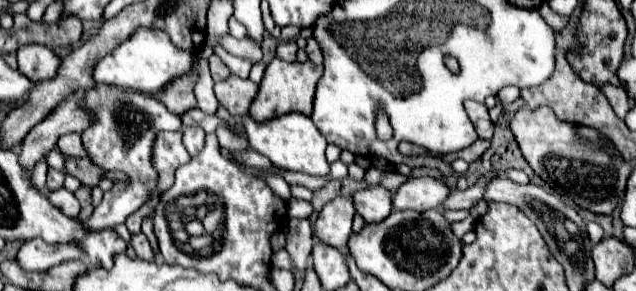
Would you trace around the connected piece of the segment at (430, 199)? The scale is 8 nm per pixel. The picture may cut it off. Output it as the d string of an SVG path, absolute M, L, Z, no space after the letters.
M434 177L410 179L394 193L392 205L398 211L412 209L412 211L424 213L424 211L440 207L442 201L448 197L448 193L450 193L450 189Z

